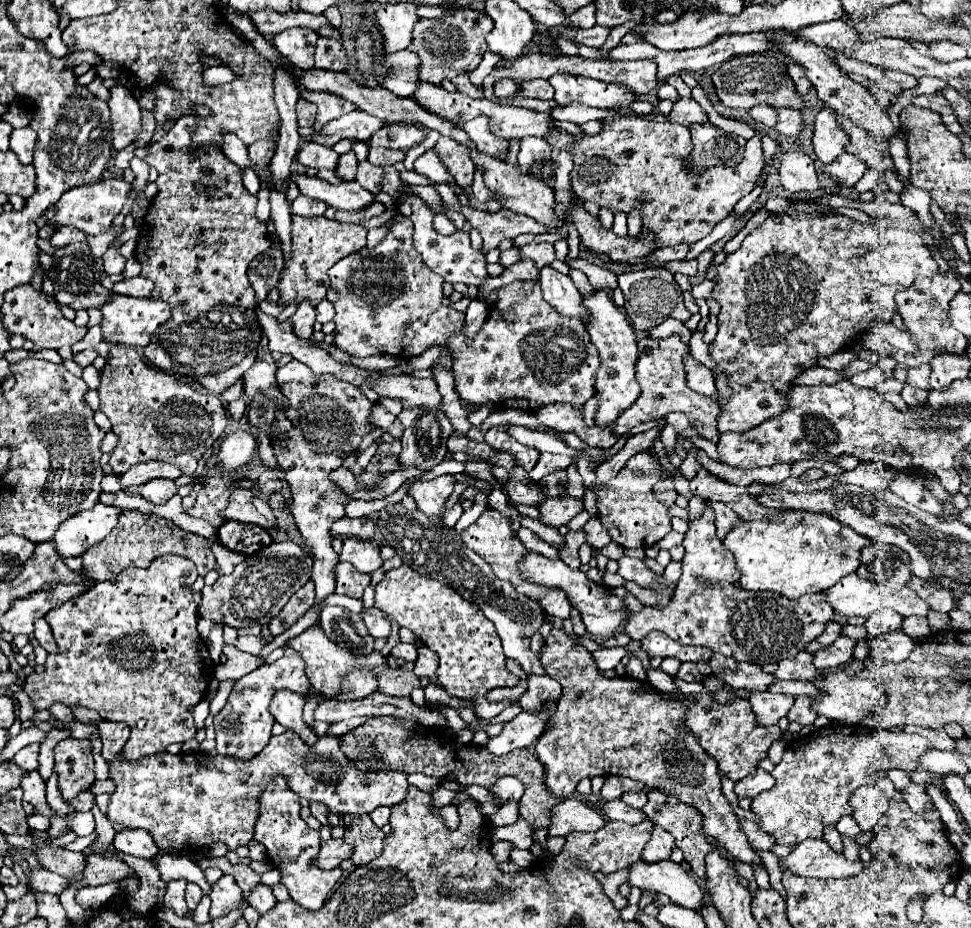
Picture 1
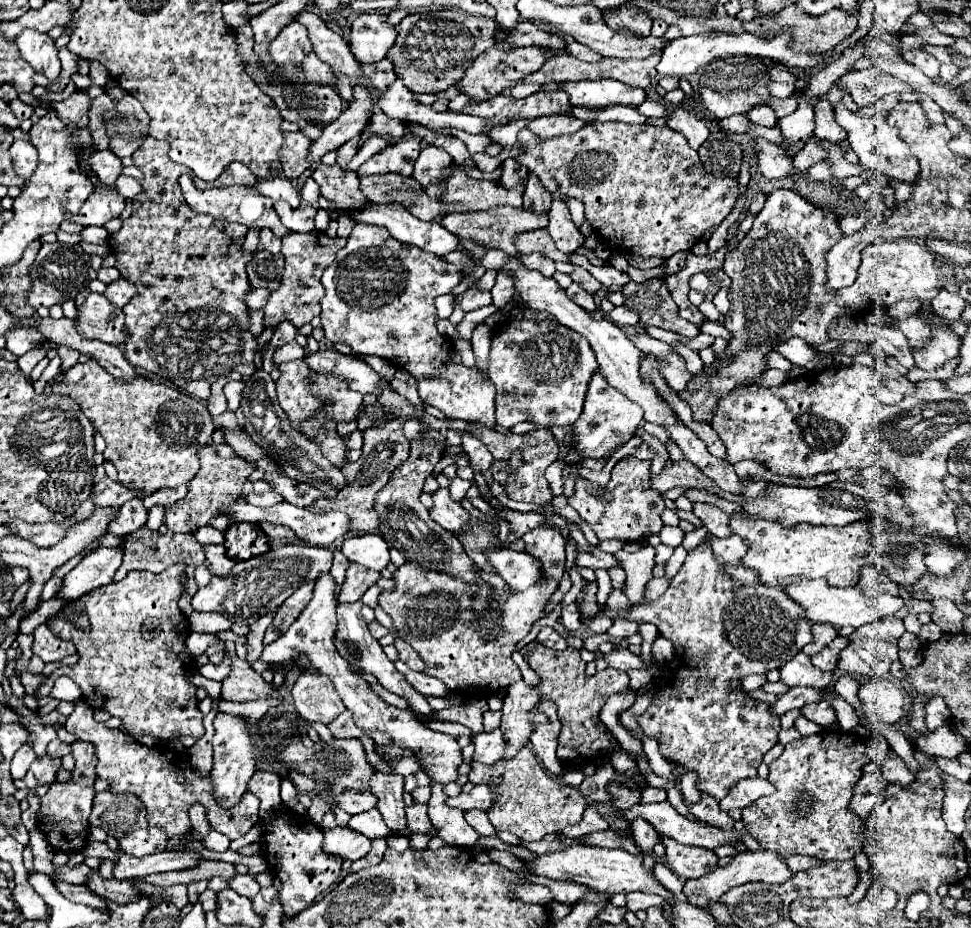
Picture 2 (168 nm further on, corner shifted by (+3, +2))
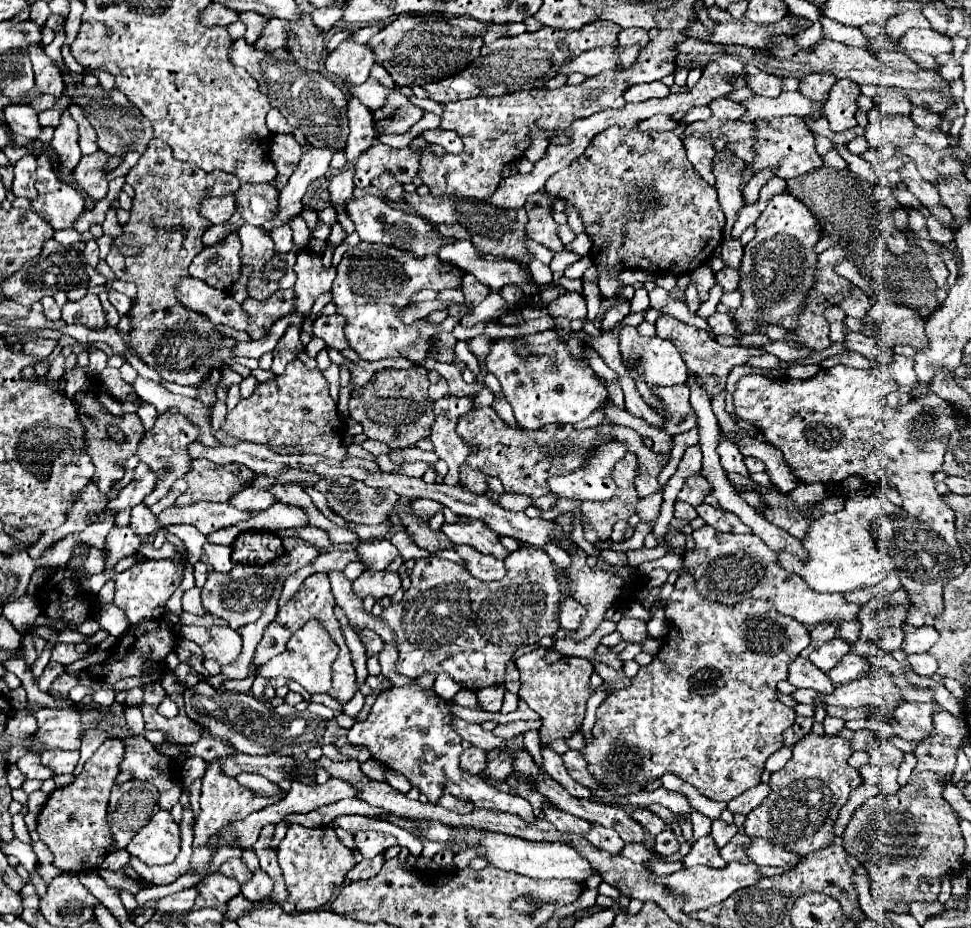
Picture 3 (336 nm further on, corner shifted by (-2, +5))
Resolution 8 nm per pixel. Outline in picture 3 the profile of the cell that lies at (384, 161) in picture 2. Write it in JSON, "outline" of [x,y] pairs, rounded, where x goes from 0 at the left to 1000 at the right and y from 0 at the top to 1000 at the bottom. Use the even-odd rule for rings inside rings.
{"outline":[[[389,153],[369,170],[365,198],[369,203],[379,203],[381,196],[395,185],[408,188],[410,196],[420,198],[430,188],[430,177],[433,177],[433,166],[428,162],[424,159],[408,162]]]}

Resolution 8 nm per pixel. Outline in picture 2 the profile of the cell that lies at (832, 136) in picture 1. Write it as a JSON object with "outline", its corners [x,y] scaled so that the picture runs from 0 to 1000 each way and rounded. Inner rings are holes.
{"outline":[[[843,109],[839,113],[839,148],[843,150],[852,150],[858,154],[864,154],[872,149],[870,139],[866,139],[866,135],[862,135],[860,126],[858,126],[858,113],[854,109]]]}

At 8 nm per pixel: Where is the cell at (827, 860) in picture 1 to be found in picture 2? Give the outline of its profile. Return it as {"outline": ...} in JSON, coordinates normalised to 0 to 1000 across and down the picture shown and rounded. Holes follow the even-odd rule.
{"outline":[[[778,917],[778,919],[759,919],[753,930],[749,934],[738,934],[736,939],[728,941],[722,947],[710,947],[703,954],[703,962],[708,967],[708,973],[720,980],[728,980],[730,971],[738,971],[745,962],[749,962],[751,958],[759,956],[759,954],[767,954],[773,949],[786,949],[786,952],[806,952],[815,945],[817,941],[813,939],[813,934],[808,932],[808,926],[804,926],[800,919],[792,919],[792,917]]]}

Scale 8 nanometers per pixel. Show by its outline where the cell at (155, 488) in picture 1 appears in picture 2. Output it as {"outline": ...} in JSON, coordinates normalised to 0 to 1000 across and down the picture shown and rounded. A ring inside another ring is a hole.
{"outline":[[[186,523],[182,527],[164,527],[158,533],[149,536],[147,542],[149,542],[149,548],[156,548],[162,544],[176,544],[180,540],[186,540],[191,533],[193,533],[193,523]]]}

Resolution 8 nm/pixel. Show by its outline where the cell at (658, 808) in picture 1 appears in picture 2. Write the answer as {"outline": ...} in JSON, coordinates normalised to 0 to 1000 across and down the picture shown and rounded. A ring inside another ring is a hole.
{"outline":[[[689,902],[683,904],[687,934],[701,947],[718,947],[738,934],[738,921],[730,915],[701,911]]]}

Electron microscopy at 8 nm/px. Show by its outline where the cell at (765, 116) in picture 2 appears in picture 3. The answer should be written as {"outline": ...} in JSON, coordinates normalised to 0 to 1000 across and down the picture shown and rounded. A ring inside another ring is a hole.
{"outline":[[[739,106],[739,110],[731,112],[731,116],[733,116],[735,125],[750,127],[750,129],[760,129],[766,123],[766,119],[768,119],[766,112],[756,110],[756,108],[750,108],[750,106]]]}

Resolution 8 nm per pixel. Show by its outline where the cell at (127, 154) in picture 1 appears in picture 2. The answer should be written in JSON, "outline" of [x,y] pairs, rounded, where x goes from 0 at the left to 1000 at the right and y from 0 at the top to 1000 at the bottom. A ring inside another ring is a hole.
{"outline":[[[112,161],[94,165],[90,176],[92,176],[92,182],[100,189],[104,199],[116,199],[118,193],[125,189],[125,180],[127,180],[125,171],[120,171],[120,167],[114,165]]]}

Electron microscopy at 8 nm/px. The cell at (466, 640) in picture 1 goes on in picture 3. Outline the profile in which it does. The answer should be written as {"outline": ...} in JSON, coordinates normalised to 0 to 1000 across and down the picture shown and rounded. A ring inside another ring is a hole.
{"outline":[[[536,588],[533,593],[521,599],[521,612],[521,623],[513,627],[496,627],[482,619],[480,612],[470,606],[451,599],[428,603],[422,616],[424,631],[416,638],[416,644],[410,651],[402,651],[393,659],[393,666],[402,672],[410,690],[412,709],[408,713],[408,724],[420,731],[430,731],[443,724],[459,724],[468,735],[476,737],[476,741],[482,744],[519,737],[521,716],[527,703],[536,696],[550,694],[560,685],[568,685],[577,677],[575,657],[581,644],[583,627],[581,612],[573,610],[571,603],[558,591]]]}

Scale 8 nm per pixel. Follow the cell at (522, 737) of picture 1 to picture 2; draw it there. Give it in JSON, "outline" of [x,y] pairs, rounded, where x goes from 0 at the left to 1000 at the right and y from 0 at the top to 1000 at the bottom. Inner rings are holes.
{"outline":[[[514,786],[506,790],[493,790],[489,792],[489,809],[487,809],[487,820],[493,820],[497,824],[508,824],[514,820],[520,811],[520,796]]]}

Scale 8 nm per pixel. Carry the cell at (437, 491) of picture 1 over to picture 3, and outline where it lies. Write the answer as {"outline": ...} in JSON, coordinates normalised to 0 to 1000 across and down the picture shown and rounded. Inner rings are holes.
{"outline":[[[472,556],[470,563],[457,563],[453,569],[468,586],[484,586],[498,597],[521,601],[523,593],[515,586],[515,578],[496,560]]]}

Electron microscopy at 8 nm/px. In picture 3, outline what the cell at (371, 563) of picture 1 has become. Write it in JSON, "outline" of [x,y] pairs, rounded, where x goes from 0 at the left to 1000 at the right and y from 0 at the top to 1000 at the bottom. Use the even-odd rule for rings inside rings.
{"outline":[[[398,580],[381,582],[381,584],[371,582],[365,593],[369,595],[371,603],[383,614],[398,614],[400,608],[410,599],[410,591]]]}

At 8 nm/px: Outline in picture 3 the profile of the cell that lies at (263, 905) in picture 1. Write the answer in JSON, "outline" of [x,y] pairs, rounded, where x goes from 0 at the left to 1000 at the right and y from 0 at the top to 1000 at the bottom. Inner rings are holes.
{"outline":[[[237,925],[227,933],[227,940],[235,946],[243,946],[247,953],[255,950],[260,946],[260,940],[253,935],[253,931],[247,925]]]}

